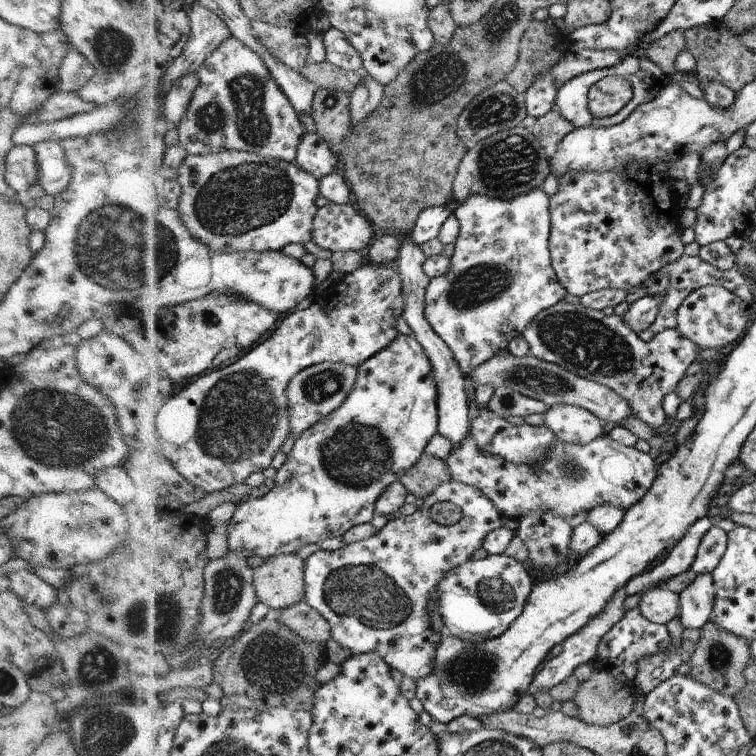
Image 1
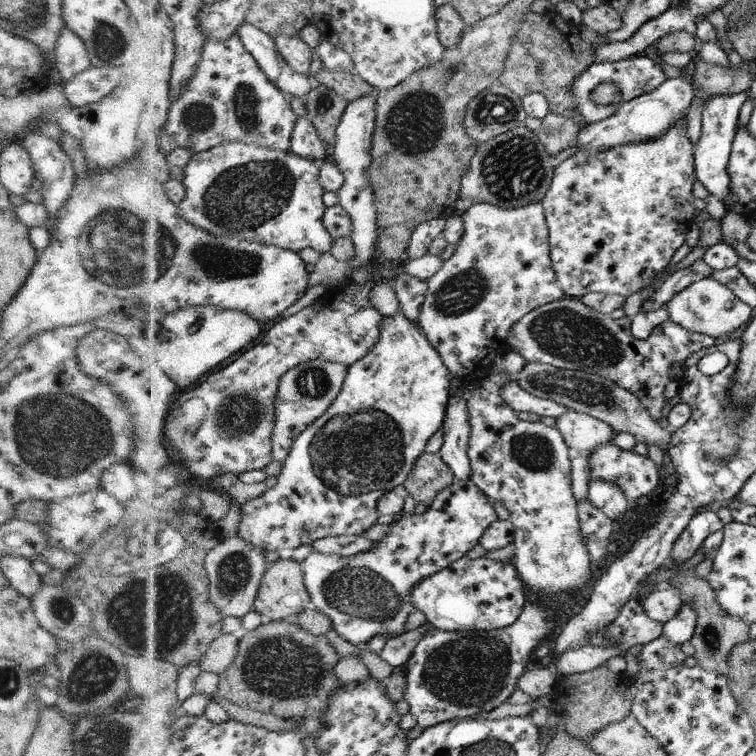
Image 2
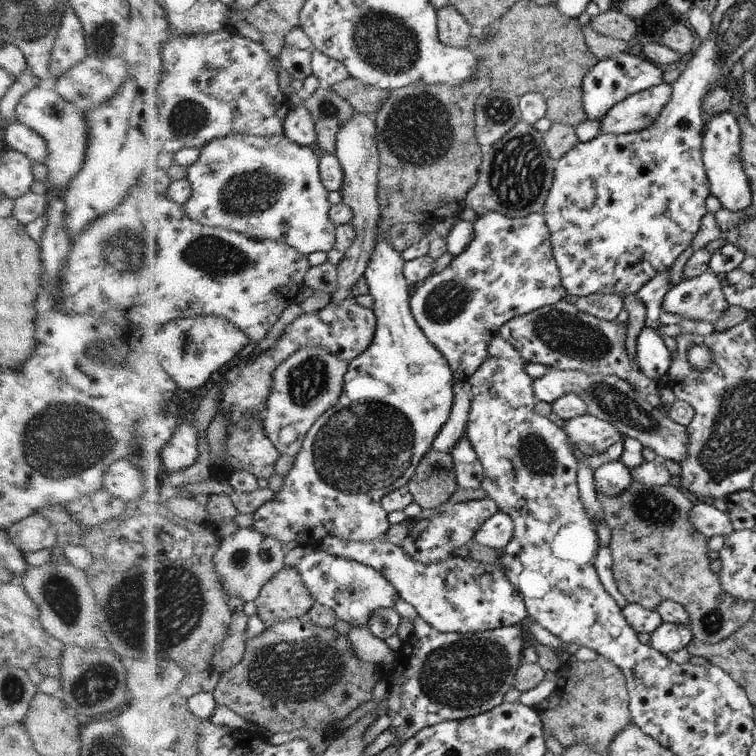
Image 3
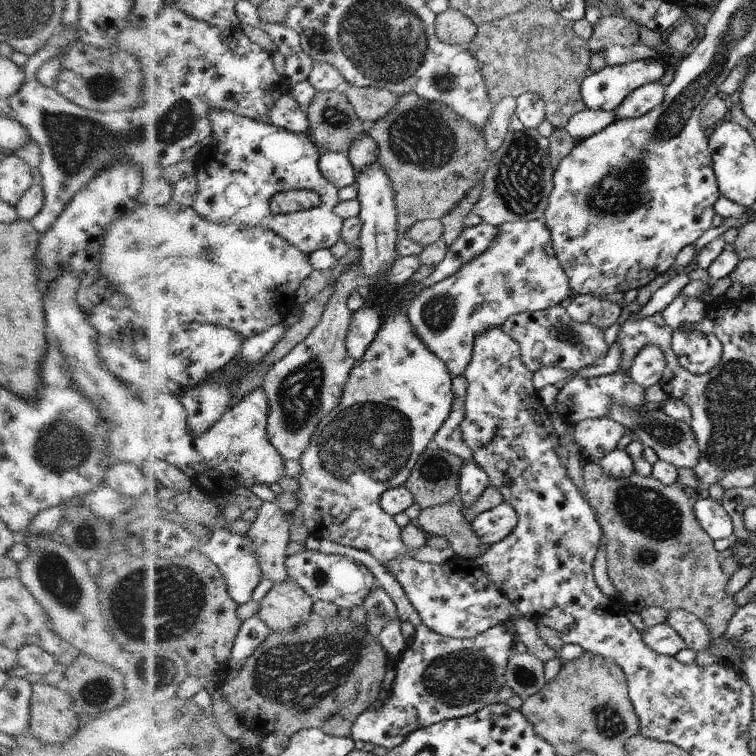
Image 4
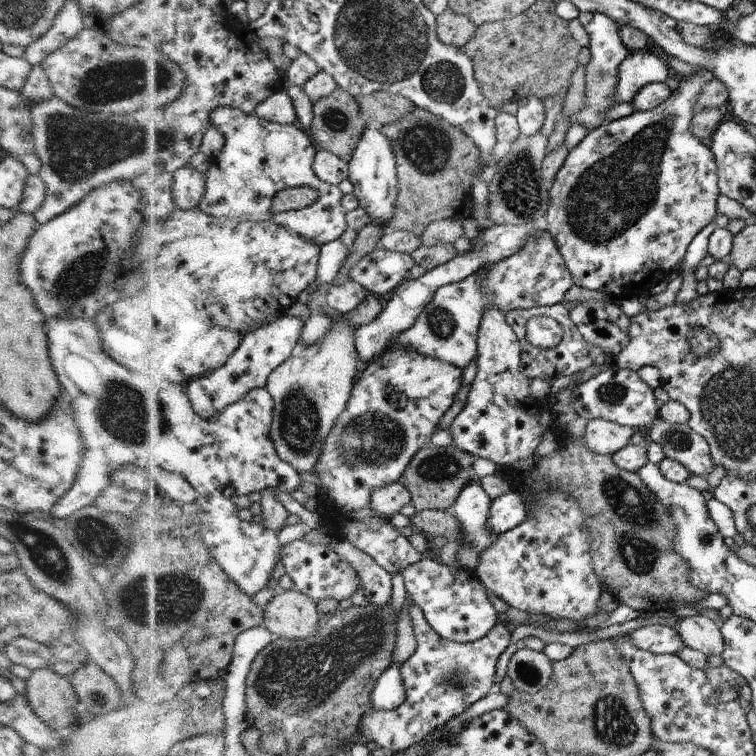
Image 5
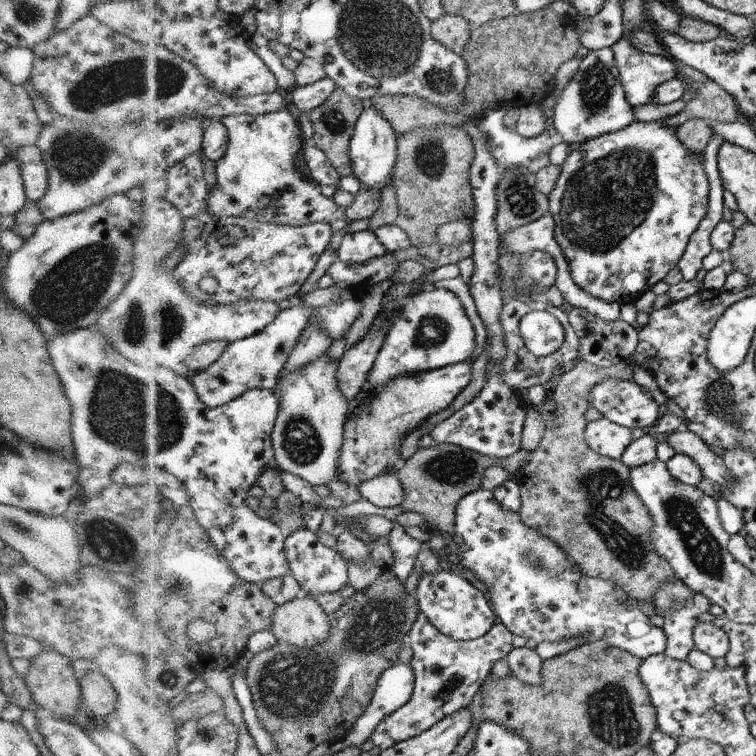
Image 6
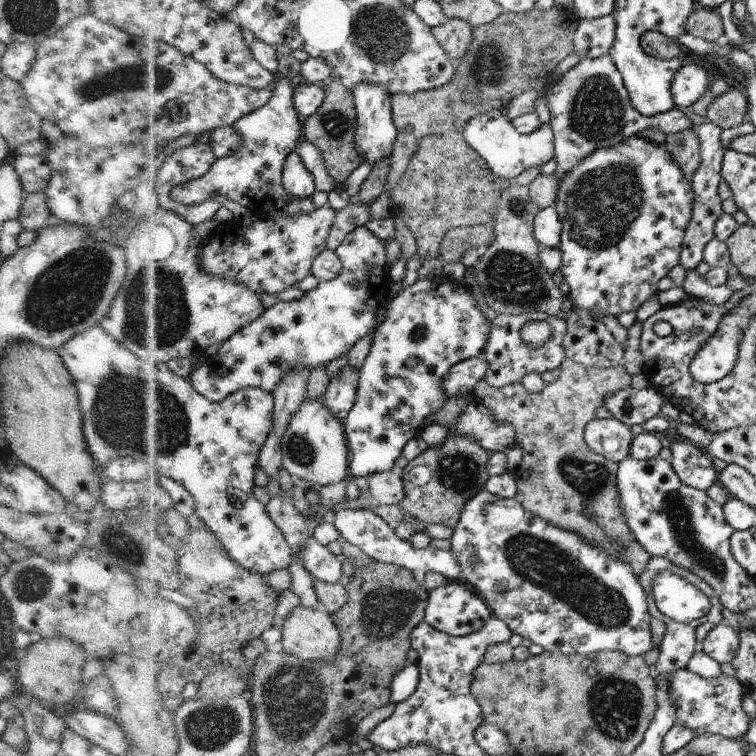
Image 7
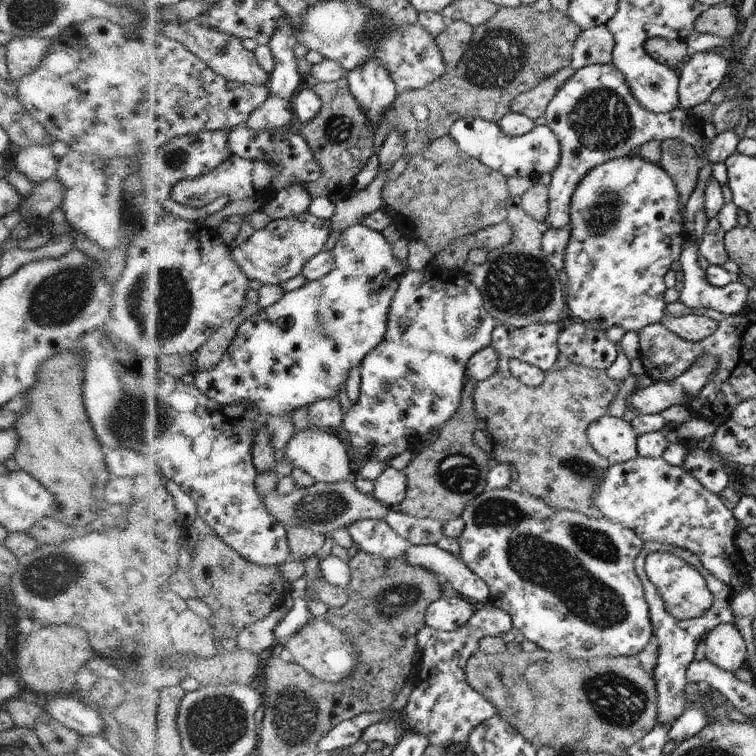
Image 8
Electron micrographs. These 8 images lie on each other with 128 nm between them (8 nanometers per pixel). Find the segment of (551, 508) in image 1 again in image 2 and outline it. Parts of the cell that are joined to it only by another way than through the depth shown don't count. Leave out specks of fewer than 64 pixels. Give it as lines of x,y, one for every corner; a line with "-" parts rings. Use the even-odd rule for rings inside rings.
607,442
606,444
601,444
589,453
588,456
588,462
590,463
589,484
593,480
602,479
618,485
618,488
621,489
631,504
634,504
638,498
654,492
658,482
660,482
660,474
658,474
658,468
654,466
653,460
648,456
634,454
632,451
623,451
614,443

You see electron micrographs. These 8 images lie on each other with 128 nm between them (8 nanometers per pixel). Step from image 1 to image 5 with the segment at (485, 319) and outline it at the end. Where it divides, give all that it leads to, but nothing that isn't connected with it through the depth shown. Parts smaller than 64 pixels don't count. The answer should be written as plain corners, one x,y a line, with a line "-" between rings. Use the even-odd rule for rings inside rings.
538,229
517,253
486,267
485,281
483,272
476,271
461,281
441,287
418,316
417,322
401,332
396,342
403,347
412,347
420,355
434,357
463,370
477,356
480,324
489,307
499,307
508,313
538,305
552,307
562,301
572,286
573,276
568,269
564,272
564,259
551,234

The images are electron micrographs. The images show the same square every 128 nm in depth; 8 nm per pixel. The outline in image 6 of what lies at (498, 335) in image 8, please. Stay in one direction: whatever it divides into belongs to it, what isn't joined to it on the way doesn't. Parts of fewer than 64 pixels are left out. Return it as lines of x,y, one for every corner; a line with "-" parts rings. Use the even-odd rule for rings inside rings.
508,299
504,304
503,312
501,313
501,325
503,326
505,341
507,342
507,355
505,360
502,361
503,364
501,365
501,373
503,374
502,378
505,380
505,383
511,387
519,388
521,390
523,388
530,388
530,386
534,386
535,384
544,385
546,382
550,382
550,378
553,376
560,376
561,374
568,372
571,368
576,367
577,364
582,361
582,358
579,356
581,342
577,332
569,323
569,315
560,310
559,307
546,302
546,300
-
532,311
548,311
549,313
552,313
564,327
564,344
562,344
562,346
554,352
554,354
537,357
527,349
525,342
522,340
519,331
520,319

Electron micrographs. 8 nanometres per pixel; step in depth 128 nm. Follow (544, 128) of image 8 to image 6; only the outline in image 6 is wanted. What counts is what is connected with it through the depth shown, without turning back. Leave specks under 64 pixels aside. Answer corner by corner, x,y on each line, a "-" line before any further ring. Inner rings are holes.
487,105
483,120
479,121
479,129
489,136
489,147
499,164
500,171
510,167
528,165
542,152
550,152
552,142
546,130
537,137
521,137
502,123
504,110
494,109

